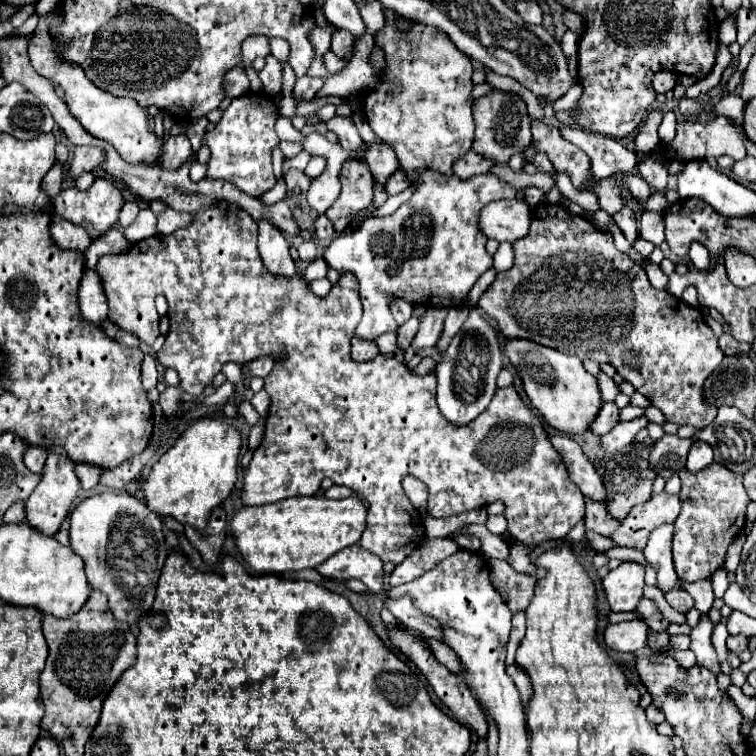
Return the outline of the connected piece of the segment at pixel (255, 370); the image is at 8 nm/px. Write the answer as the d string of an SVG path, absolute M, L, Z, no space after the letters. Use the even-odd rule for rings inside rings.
M259 356L257 360L253 360L249 364L249 370L251 370L251 376L267 378L269 372L273 370L273 366L275 366L275 358L271 358L271 356Z

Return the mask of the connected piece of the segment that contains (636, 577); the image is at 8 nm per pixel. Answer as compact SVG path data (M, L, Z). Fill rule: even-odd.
M619 564L603 580L605 600L613 612L633 612L639 598L643 596L643 566L639 564Z

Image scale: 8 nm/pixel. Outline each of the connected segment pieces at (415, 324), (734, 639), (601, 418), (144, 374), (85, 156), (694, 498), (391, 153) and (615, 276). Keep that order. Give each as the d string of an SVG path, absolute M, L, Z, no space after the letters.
M411 318L403 326L399 326L399 330L397 330L397 348L401 352L405 352L411 346L411 342L413 342L413 338L417 334L417 328L419 328L419 320L417 318Z
M729 636L727 638L727 648L735 654L741 654L741 652L749 650L749 638L747 636Z
M603 402L597 416L595 416L595 420L591 422L589 430L593 434L601 436L601 434L607 434L617 422L619 422L619 408L613 402Z
M145 354L143 358L143 364L141 364L141 380L143 380L143 386L145 390L151 390L153 386L157 386L157 362L151 354Z
M75 146L73 158L67 164L67 172L73 178L79 178L83 172L93 172L103 160L103 152L93 146Z
M713 462L699 474L681 470L679 478L681 514L675 520L673 530L673 562L681 580L697 582L703 578L711 578L711 574L723 566L729 544L743 530L745 508L749 500L743 488L743 476L731 474L731 470L717 462Z
M373 142L367 144L367 152L365 152L365 160L373 172L373 176L377 178L377 182L385 184L387 178L399 168L395 150L385 144L385 142Z
M539 204L537 208L531 210L531 228L529 228L529 234L523 238L523 240L517 240L513 242L513 248L515 248L515 266L511 270L505 270L505 272L497 272L497 278L495 282L485 290L485 294L479 298L479 308L491 318L497 322L497 328L501 330L501 334L505 338L527 338L527 340L533 340L537 344L543 344L543 346L549 346L549 348L555 348L559 352L567 352L567 354L575 354L577 358L603 358L607 360L619 376L623 376L627 382L631 382L635 386L637 392L641 392L645 398L649 398L649 402L653 406L657 406L663 414L665 414L665 420L667 422L675 422L675 424L689 424L697 430L705 428L707 424L711 424L715 420L715 414L717 410L713 406L707 406L703 402L703 382L707 380L707 376L715 370L715 366L719 366L719 362L725 358L725 354L719 350L717 346L717 336L713 334L713 330L705 324L705 316L701 314L701 310L697 308L691 308L687 306L683 300L675 298L673 294L665 292L665 290L657 290L649 284L647 280L647 274L645 270L633 262L627 254L619 252L613 244L613 238L611 234L607 232L601 232L597 230L591 222L587 222L585 218L581 216L575 216L571 214L563 204Z

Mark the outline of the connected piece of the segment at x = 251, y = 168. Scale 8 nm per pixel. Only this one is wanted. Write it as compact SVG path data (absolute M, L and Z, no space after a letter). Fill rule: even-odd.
M251 92L231 100L231 106L223 112L221 120L213 126L211 132L205 134L205 142L211 150L211 158L207 162L207 176L213 180L227 180L235 184L249 196L259 198L263 192L275 186L275 174L271 164L271 152L279 144L279 136L275 134L275 120L279 118L279 110L273 98L265 92Z

